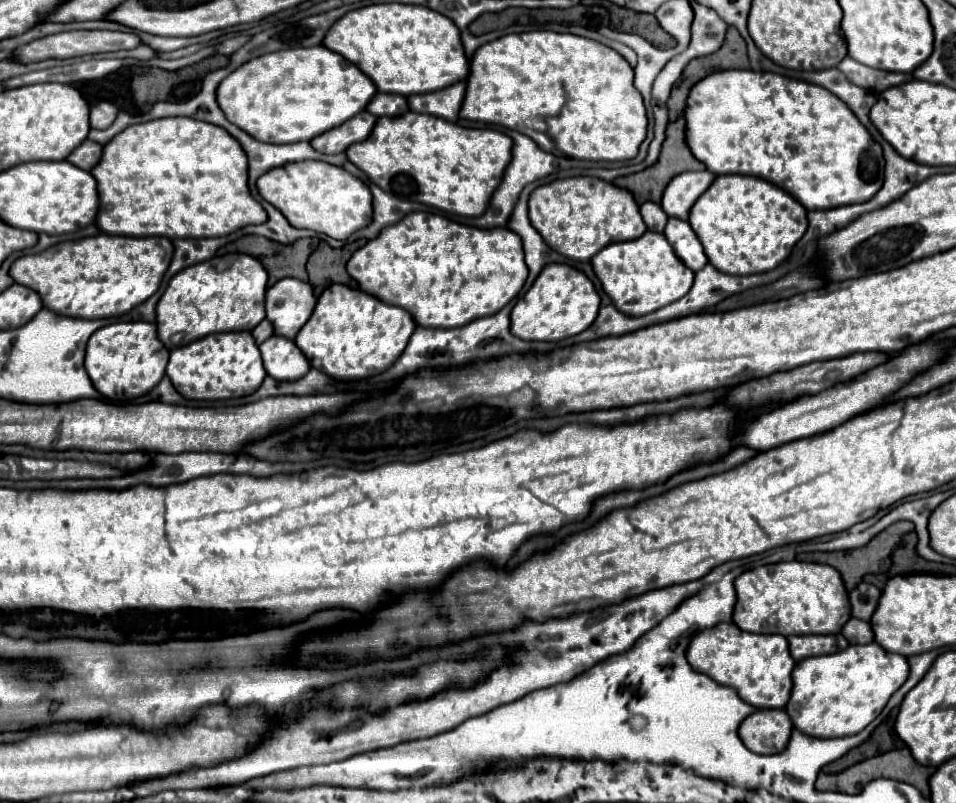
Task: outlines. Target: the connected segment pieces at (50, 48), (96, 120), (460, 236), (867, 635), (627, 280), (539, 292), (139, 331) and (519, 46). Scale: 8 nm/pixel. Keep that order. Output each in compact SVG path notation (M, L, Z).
M110 30L60 32L60 34L50 34L50 36L38 38L38 40L30 42L30 44L24 44L24 46L16 48L12 52L12 58L10 60L20 62L20 64L30 64L30 62L40 62L40 60L48 60L48 58L64 60L64 58L74 58L74 56L84 56L80 52L96 52L96 54L102 54L102 52L116 52L116 50L132 50L136 46L140 46L140 40L132 32L110 32Z
M98 102L90 108L90 126L98 128L98 130L104 130L114 122L116 114L118 114L118 108L114 104Z
M410 212L398 224L386 226L374 240L352 254L346 270L358 282L360 290L376 296L386 304L404 308L412 314L416 324L426 328L456 328L476 318L496 314L522 290L528 278L522 242L520 236L516 236L512 230L480 230L432 212Z
M850 618L848 624L842 628L842 634L850 644L870 644L870 642L874 642L874 632L872 632L870 624L864 622L864 620Z
M644 232L644 236L630 242L616 242L592 256L592 268L602 282L604 292L612 298L614 306L628 316L650 314L668 306L688 294L694 282L694 272L688 270L674 254L672 246L660 232Z
M550 264L512 308L510 330L522 340L556 342L584 332L598 316L598 306L600 296L584 272L568 264Z
M118 322L94 332L86 348L86 372L100 394L106 398L130 400L148 394L164 376L168 348L158 340L156 324Z
M552 30L506 34L474 52L460 118L524 132L524 136L536 140L540 148L556 156L610 162L630 160L638 154L638 146L646 138L648 126L644 100L632 82L634 70L630 64L616 50L596 40L574 34L558 34Z

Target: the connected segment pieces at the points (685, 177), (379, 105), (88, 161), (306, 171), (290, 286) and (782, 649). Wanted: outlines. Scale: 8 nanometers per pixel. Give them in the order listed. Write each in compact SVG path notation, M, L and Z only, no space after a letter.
M708 170L678 174L674 176L672 182L668 182L660 206L668 216L688 220L688 212L692 204L708 190L712 180L714 180L714 174Z
M376 94L370 102L368 102L368 112L372 112L374 116L400 116L404 112L408 112L408 102L404 96L400 94Z
M84 140L84 144L80 144L80 148L76 148L76 150L72 150L66 160L76 164L78 168L92 170L98 164L100 156L102 156L102 146L94 144L92 140Z
M304 160L272 168L272 172L266 172L256 180L256 188L266 202L284 212L284 218L294 228L322 232L336 240L348 238L372 220L372 194L368 186L344 168L320 160Z
M282 278L266 292L266 318L272 322L274 334L290 340L308 322L314 306L312 286L296 278Z
M722 622L714 628L700 630L692 638L686 660L696 672L708 674L718 684L734 688L738 696L754 708L784 708L790 698L790 674L796 662L790 656L786 638L780 634L750 634L732 622Z

